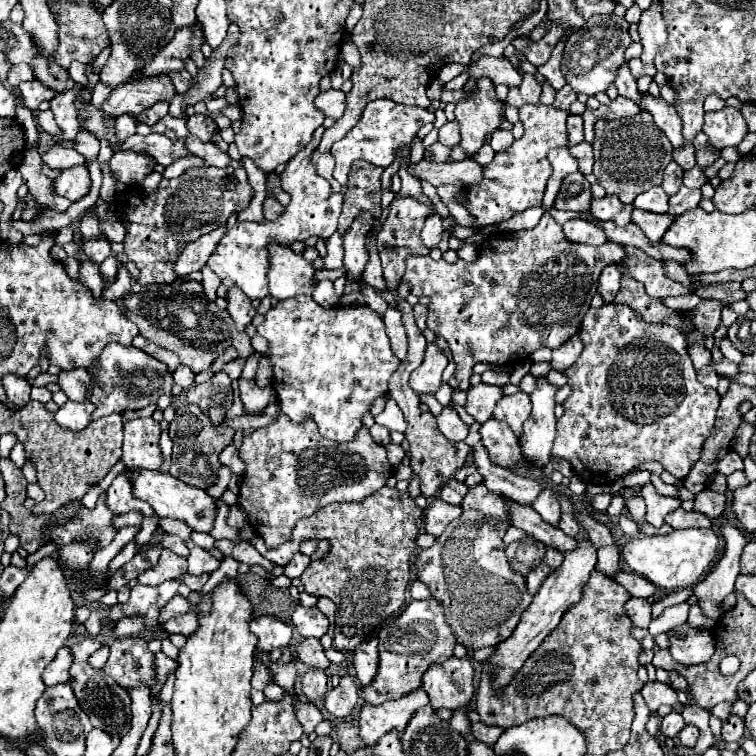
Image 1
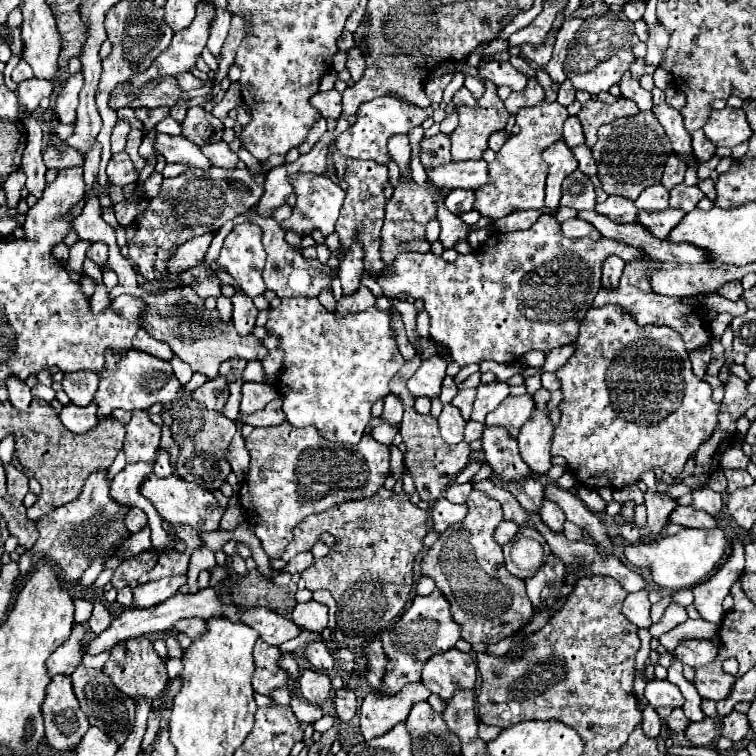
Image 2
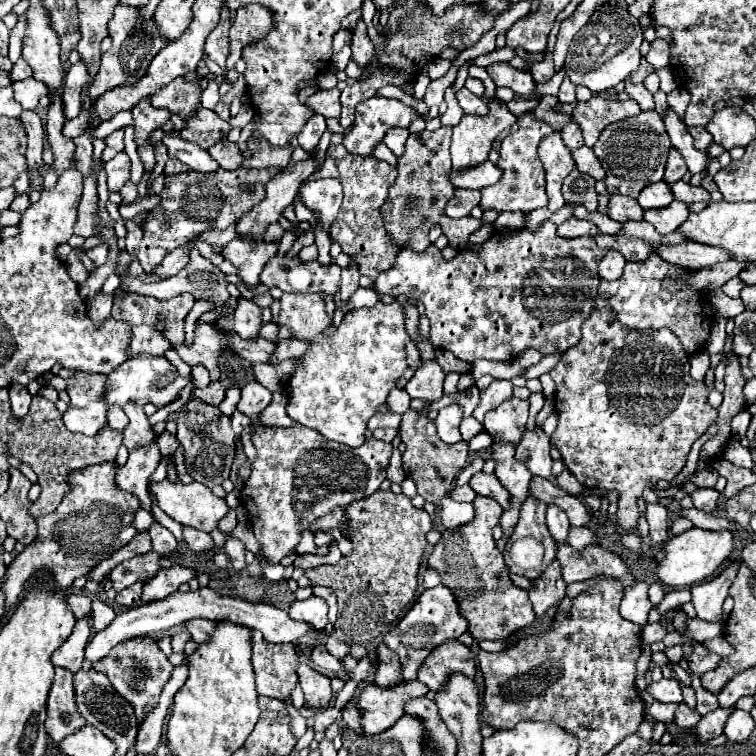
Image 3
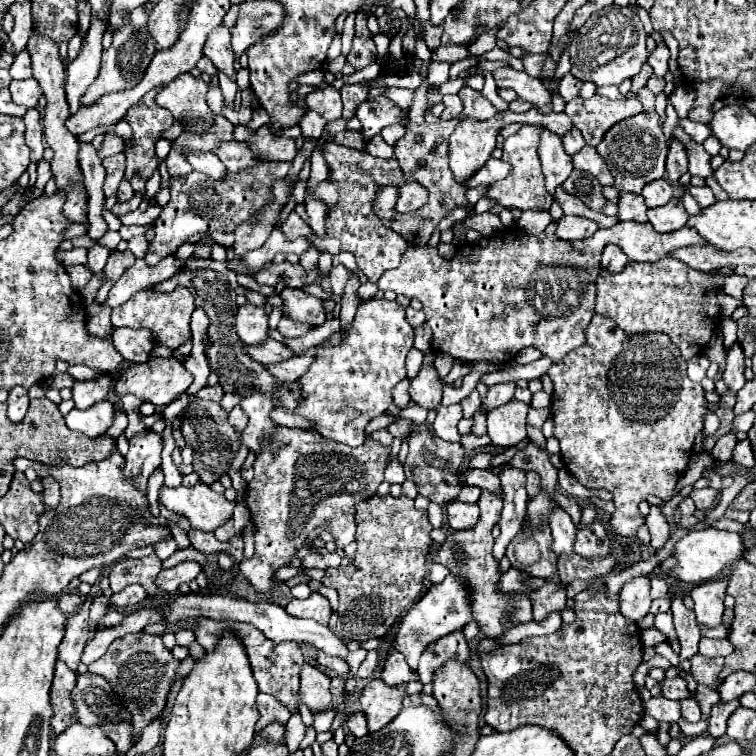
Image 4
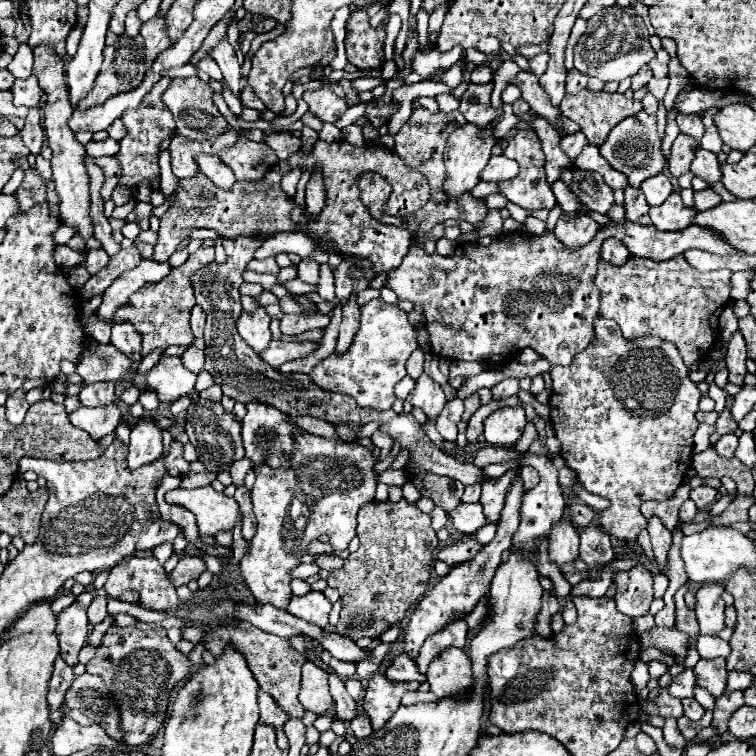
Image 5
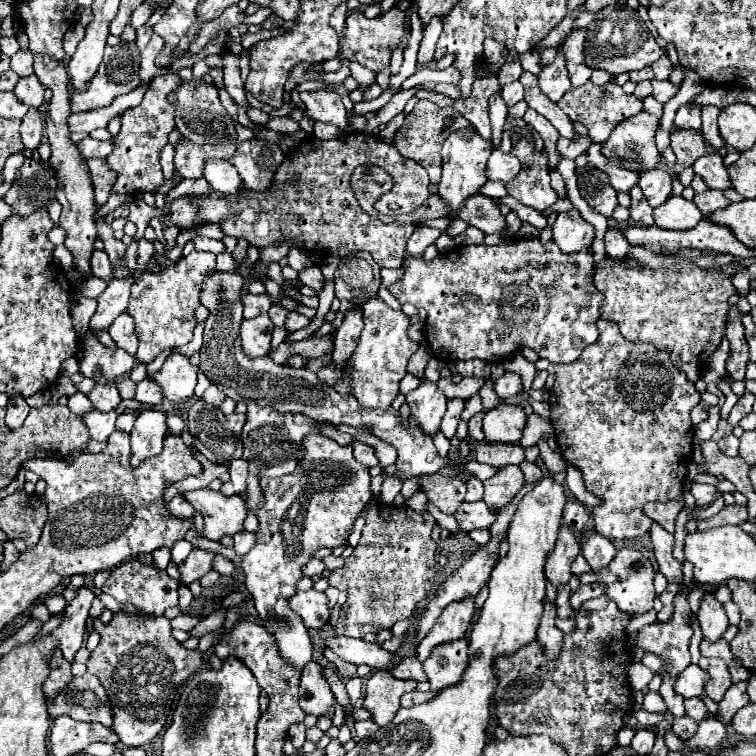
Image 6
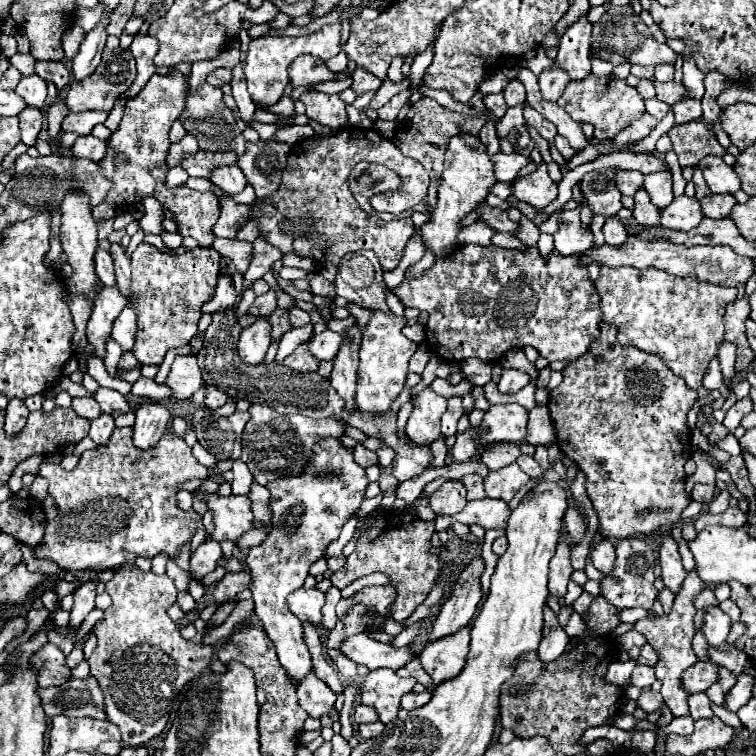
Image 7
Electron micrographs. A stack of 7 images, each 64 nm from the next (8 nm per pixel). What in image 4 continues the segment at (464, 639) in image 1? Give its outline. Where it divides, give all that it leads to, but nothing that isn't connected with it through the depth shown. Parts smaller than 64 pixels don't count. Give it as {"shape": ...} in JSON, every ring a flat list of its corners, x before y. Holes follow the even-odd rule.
{"shape":[[482,492,478,498,478,506,480,506,480,520,476,522,476,526,468,530,458,530,446,536,446,540,440,544,432,562,444,564,452,576,464,578,466,588,468,588,470,606,472,606,472,616,476,618,480,634,494,638,496,634,504,634,504,626,502,626,504,620,512,620,512,624,530,622,532,604,526,594,508,594,500,590,502,572,500,572,500,562,492,556,492,546,494,546,492,528,500,520,502,500,498,496,492,496,490,492]]}

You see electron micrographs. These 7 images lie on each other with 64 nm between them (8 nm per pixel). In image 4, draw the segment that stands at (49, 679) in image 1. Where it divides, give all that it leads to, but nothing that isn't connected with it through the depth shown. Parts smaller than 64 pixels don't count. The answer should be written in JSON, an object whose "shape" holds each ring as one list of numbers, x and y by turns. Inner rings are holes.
{"shape":[[90,598,84,602,82,610,78,614,72,614,68,620,68,630,64,634,64,640,60,642,58,648,58,656,56,660,64,662,70,670,76,672,80,658,82,658,82,650,88,642,90,634,90,622,88,622,88,608,90,608]]}

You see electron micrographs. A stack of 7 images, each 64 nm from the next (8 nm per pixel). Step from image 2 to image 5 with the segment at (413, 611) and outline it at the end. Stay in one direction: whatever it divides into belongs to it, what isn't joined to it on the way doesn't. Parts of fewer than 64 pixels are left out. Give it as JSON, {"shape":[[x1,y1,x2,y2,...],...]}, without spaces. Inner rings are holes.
{"shape":[[516,474,514,476,514,482,510,484,508,488,508,494,506,494,506,504,502,508,502,516,500,516,500,522,498,522,498,532,496,532,496,538,486,544,486,548,480,552,480,556,476,556,476,560,472,560,472,564,462,564,462,566,456,566,452,568,418,604,418,608,412,612,412,616,406,620,404,624,404,652,416,660,418,652,420,652,420,646,422,642,436,634,438,630,442,630,444,626,448,626,448,622,452,620,458,620,458,618,464,618,468,616,474,606,478,604,478,600,488,592,490,588,490,582,494,578,494,572,496,568,500,566,500,556,504,550,508,550,512,546,512,536,520,524,520,506,522,506,522,496,524,496,524,486,522,486,522,478]]}

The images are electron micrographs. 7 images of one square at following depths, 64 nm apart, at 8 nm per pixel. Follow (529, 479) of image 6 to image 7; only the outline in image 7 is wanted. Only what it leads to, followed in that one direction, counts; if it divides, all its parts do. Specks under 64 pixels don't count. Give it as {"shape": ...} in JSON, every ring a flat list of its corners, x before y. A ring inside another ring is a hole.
{"shape":[[522,454,522,456,518,458,518,466,520,466,530,478,540,478,540,476,542,476,542,468,538,466,538,462,536,462,532,456]]}

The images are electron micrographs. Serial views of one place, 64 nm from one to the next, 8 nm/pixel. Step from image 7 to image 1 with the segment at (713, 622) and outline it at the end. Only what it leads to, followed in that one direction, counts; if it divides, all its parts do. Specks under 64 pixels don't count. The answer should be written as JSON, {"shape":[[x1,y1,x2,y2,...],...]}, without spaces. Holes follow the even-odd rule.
{"shape":[[722,524,720,532,726,542,724,552,712,572,694,586,694,594,700,598,700,608,714,620,720,618,718,604,734,590,734,582,740,574,740,556,748,544,744,534,732,524]]}

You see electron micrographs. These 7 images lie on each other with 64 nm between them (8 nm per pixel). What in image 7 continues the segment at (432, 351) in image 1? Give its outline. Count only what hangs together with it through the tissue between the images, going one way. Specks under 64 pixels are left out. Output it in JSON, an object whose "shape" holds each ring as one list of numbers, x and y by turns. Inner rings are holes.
{"shape":[[424,388,416,398,412,400,412,414,406,424,406,434,414,444,430,444,440,436,440,418,446,412,446,398,438,396,432,388]]}

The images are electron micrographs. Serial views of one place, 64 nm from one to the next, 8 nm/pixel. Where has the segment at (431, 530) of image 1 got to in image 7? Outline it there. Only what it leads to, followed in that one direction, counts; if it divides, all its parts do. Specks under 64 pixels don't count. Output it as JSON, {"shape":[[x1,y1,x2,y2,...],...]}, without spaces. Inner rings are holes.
{"shape":[[484,498,484,500,468,502,464,506,464,510,458,512,456,516,438,516,435,519,435,524,437,525,437,532,446,530,454,522,462,522,466,526,478,524,484,530,490,530,490,528,506,526,508,516,510,516,510,510,508,510,506,502]]}

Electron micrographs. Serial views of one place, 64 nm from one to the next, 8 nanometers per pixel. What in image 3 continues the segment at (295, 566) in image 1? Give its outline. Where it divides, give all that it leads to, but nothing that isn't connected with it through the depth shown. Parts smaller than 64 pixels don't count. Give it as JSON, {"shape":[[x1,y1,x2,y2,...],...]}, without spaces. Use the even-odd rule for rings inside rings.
{"shape":[[302,554,294,560,294,566,296,568,302,568,302,570,308,570,308,568,316,568,320,564,328,562,328,556,318,556,318,554]]}

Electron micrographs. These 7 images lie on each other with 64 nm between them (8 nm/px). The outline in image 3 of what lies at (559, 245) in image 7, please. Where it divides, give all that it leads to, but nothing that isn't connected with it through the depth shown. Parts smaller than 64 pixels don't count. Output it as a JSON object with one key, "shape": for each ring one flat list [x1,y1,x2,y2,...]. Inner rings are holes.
{"shape":[[572,216,564,224,558,226,558,232,564,238,578,238,578,236,596,236,598,228,588,220,580,220,580,218]]}

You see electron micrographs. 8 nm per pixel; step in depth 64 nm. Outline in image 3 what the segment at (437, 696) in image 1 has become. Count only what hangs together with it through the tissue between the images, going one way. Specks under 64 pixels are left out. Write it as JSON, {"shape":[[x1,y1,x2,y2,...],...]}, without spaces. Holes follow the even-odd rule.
{"shape":[[452,640,452,644,442,644,440,648,434,648,420,666,418,680,426,684,430,690,438,692,444,688,448,676,452,674,464,674,468,678,474,678,476,674,476,662,472,658,470,648,460,644,460,640]]}

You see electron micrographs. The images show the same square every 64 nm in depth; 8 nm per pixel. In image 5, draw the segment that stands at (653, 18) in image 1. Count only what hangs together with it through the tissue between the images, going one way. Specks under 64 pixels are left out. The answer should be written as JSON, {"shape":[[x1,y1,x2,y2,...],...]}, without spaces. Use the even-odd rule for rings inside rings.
{"shape":[[662,48,662,50,658,50,656,56,648,62,648,66,650,66,650,70,654,72,656,78,664,78,664,76,668,76,668,62,670,62,670,56,668,56,668,52]]}

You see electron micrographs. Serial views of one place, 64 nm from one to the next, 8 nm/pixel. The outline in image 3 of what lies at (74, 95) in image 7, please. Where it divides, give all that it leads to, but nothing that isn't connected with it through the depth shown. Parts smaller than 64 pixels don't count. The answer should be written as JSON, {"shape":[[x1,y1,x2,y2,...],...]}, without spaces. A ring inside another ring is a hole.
{"shape":[[128,4,116,6,114,16,108,22,108,34,112,38,112,48,106,54,102,54,100,72,90,88,90,96,94,100,102,96,106,90,118,88,120,84,128,84,128,80,140,80,140,76,144,76,148,64,152,62,152,56,156,56,156,52,160,52,160,48,168,44,168,38,158,30,154,18,144,20,140,16,140,8]]}

